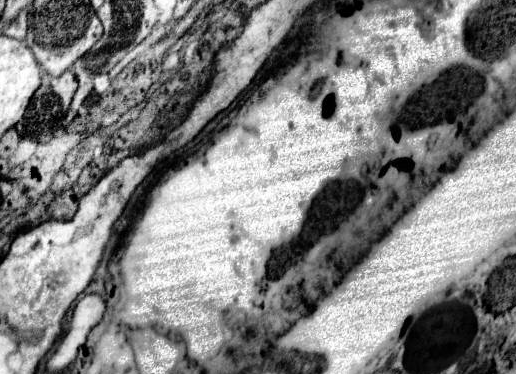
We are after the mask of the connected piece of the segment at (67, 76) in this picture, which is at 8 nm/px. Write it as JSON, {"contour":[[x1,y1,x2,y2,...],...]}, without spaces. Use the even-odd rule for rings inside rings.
{"contour":[[65,72,61,76,49,76,49,74,43,74,43,84,41,88,55,88,55,100,59,100,61,108,67,112,69,110,69,104,73,100,73,94,77,90,77,80,71,72]]}

